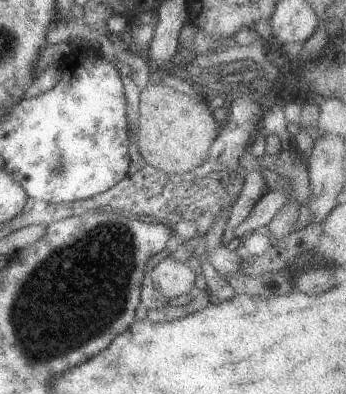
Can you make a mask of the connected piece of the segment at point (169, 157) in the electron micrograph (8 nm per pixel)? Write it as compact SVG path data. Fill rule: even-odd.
M155 83L140 89L138 114L139 133L135 141L139 155L144 164L168 174L187 173L200 166L208 156L220 125L205 102Z

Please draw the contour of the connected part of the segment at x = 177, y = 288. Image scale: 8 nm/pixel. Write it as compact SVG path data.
M166 257L149 274L153 289L168 300L194 292L196 274L186 262Z

